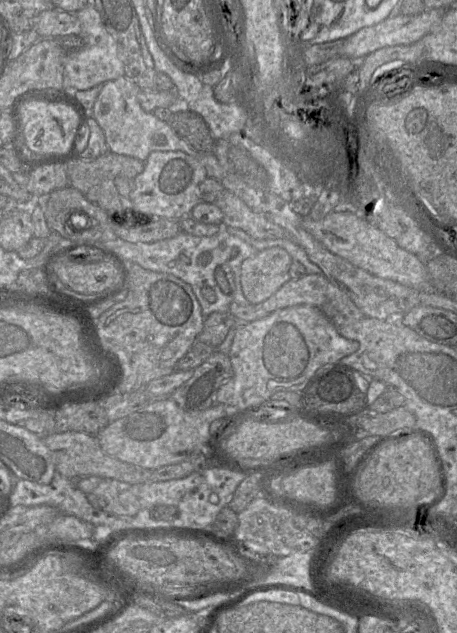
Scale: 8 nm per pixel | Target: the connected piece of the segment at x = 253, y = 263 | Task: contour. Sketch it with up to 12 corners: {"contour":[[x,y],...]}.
{"contour":[[280,247],[241,264],[240,282],[259,304],[289,281],[292,263]]}

